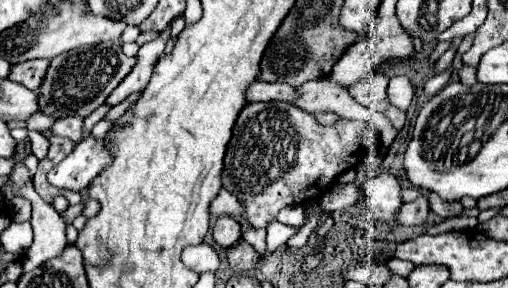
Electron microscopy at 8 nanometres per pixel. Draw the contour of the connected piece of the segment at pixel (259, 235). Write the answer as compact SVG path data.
M242 228L242 238L248 242L248 244L252 244L256 250L258 250L258 254L260 256L264 256L266 254L266 230L264 228Z

